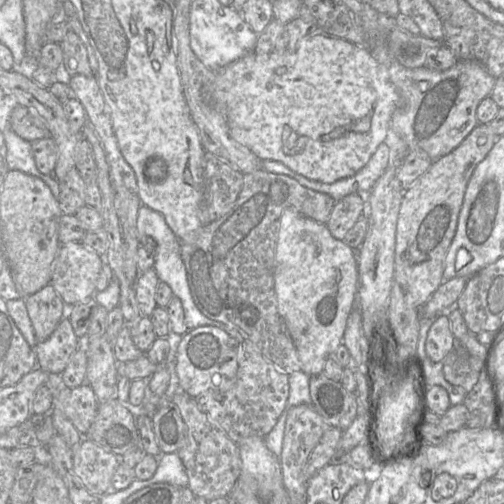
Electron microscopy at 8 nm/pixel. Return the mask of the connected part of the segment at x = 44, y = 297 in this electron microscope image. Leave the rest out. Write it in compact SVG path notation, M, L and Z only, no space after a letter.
M50 284L25 297L25 305L37 342L45 341L66 316L66 304Z

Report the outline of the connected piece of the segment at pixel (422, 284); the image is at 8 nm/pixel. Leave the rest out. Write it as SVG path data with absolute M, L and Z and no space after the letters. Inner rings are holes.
M478 124L454 150L452 150L449 154L439 158L438 160L433 161L429 169L422 176L420 176L408 189L403 192L395 235L394 280L396 280L403 288L403 291L405 293L405 301L409 307L420 309L422 305L431 297L431 295L443 282L444 261L449 246L455 235L458 215L461 209L461 205L463 203L464 193L468 181L475 167L486 157L486 155L489 153L489 151L491 150L491 148L496 143L499 137L500 136L494 135L491 132L491 129L488 124Z

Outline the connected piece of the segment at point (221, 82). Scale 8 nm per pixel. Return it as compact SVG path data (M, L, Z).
M323 34L306 36L294 50L257 56L251 51L216 72L216 97L225 103L231 136L260 160L275 160L323 183L355 175L387 137L399 94L385 69L363 47Z

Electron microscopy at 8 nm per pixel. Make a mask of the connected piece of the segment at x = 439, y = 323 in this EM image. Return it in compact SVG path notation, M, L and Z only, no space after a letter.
M439 315L429 328L425 352L432 362L442 362L456 347L456 339L451 331L447 315Z

